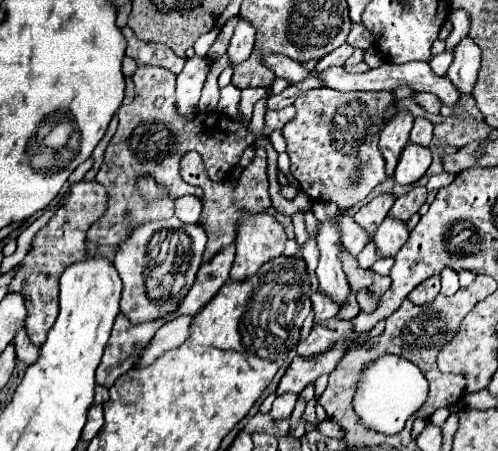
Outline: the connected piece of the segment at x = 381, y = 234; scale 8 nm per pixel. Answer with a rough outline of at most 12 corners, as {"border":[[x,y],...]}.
{"border":[[386,218],[374,244],[380,258],[392,258],[408,240],[404,222]]}

